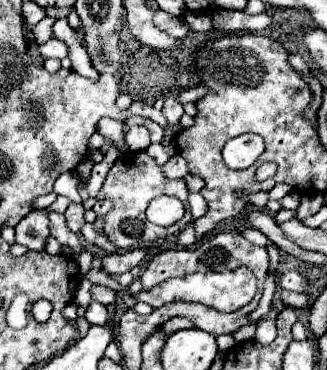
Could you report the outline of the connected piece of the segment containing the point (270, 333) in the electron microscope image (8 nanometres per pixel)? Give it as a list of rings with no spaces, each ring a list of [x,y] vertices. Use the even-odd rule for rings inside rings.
[[[261,320],[261,344],[271,344],[277,336],[275,320]]]

